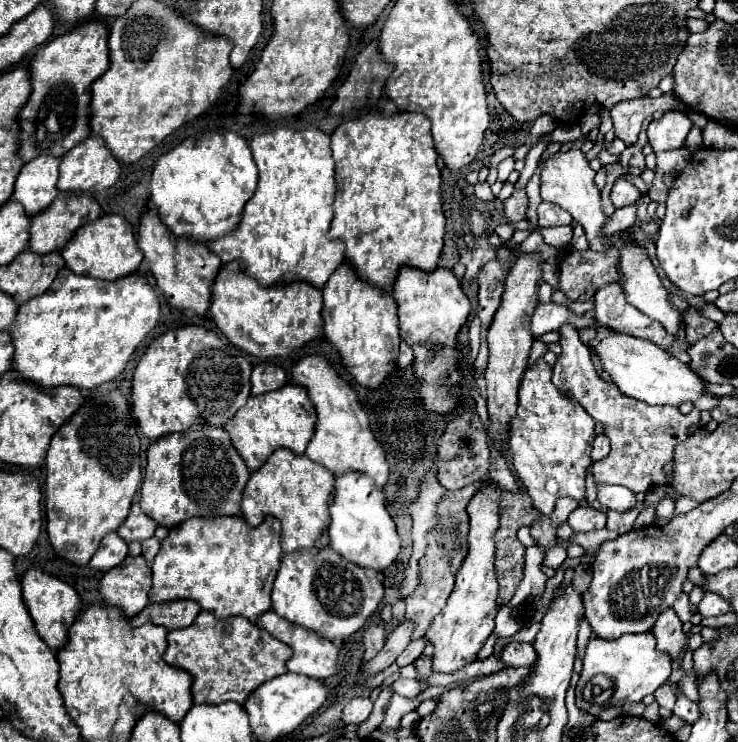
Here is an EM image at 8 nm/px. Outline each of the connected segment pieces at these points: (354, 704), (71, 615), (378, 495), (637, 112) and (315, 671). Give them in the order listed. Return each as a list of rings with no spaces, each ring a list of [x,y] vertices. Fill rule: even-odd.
[[[358,696],[358,698],[352,698],[346,706],[344,706],[344,712],[342,712],[342,724],[348,726],[348,724],[362,724],[364,720],[368,720],[368,716],[372,714],[372,700],[370,698],[364,698],[364,696]]]
[[[30,568],[22,578],[22,598],[28,606],[28,612],[34,620],[34,628],[40,634],[40,638],[52,648],[60,650],[64,644],[68,644],[68,628],[76,622],[80,614],[80,596],[78,592],[68,586],[62,580],[56,580],[54,576],[42,572],[40,568]]]
[[[346,472],[338,476],[334,484],[330,516],[330,548],[340,552],[344,560],[362,568],[372,568],[376,572],[384,572],[388,566],[394,564],[400,552],[400,536],[396,534],[396,524],[386,510],[384,490],[376,488],[372,484],[372,478],[360,472]]]
[[[674,92],[664,94],[660,98],[636,98],[620,102],[610,110],[616,136],[624,140],[628,146],[636,144],[644,118],[658,110],[688,110],[688,108],[674,96]]]
[[[270,610],[270,612],[264,612],[264,614],[260,616],[258,626],[264,628],[266,632],[270,632],[276,640],[280,640],[280,642],[284,642],[284,644],[288,644],[288,646],[292,648],[294,654],[292,654],[292,658],[290,658],[288,664],[286,664],[290,672],[304,674],[304,676],[310,676],[310,678],[316,678],[316,680],[324,680],[324,678],[328,678],[328,676],[338,674],[338,652],[340,652],[340,648],[338,648],[334,642],[322,638],[320,634],[316,634],[316,632],[312,632],[312,630],[306,630],[306,628],[302,628],[302,626],[296,626],[296,624],[280,618],[280,616],[278,616],[276,612],[272,612],[272,610]]]

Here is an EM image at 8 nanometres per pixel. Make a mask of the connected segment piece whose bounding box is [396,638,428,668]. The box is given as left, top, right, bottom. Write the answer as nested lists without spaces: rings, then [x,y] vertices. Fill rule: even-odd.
[[[418,638],[418,640],[412,640],[410,642],[410,646],[398,656],[398,660],[396,660],[396,664],[402,668],[402,666],[408,666],[408,664],[412,664],[420,654],[422,654],[422,650],[426,648],[426,638]]]

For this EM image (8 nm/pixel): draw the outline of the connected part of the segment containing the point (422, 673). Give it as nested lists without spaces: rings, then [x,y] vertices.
[[[418,658],[416,662],[414,662],[414,668],[416,668],[416,672],[418,672],[418,676],[416,676],[416,680],[420,682],[420,692],[424,692],[430,684],[428,684],[428,678],[430,678],[430,674],[432,674],[432,662],[430,662],[430,658]]]

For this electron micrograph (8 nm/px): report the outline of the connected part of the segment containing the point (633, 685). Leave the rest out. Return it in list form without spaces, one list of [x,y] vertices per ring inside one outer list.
[[[652,632],[620,636],[618,640],[590,638],[584,668],[580,674],[580,682],[576,686],[576,702],[578,708],[598,716],[610,706],[622,706],[626,702],[642,702],[644,696],[654,694],[658,686],[666,684],[674,668],[674,660],[656,648],[656,638]]]

